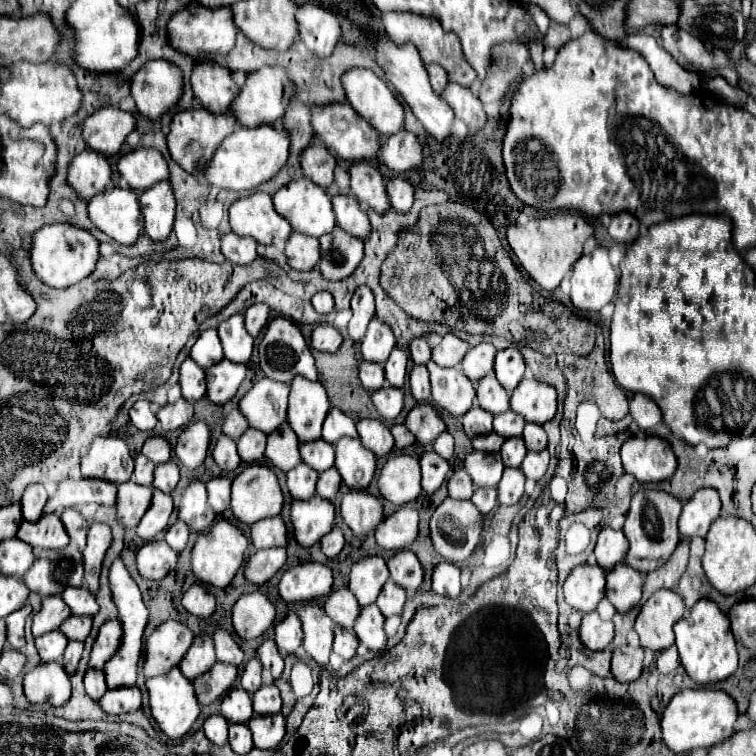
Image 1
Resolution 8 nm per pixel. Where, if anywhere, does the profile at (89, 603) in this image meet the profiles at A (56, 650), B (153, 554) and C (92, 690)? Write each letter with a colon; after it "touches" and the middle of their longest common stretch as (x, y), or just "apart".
A: apart
B: apart
C: apart

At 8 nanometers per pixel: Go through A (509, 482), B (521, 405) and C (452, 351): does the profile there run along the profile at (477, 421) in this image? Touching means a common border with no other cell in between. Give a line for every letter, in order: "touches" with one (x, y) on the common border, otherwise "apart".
A: apart
B: apart
C: apart

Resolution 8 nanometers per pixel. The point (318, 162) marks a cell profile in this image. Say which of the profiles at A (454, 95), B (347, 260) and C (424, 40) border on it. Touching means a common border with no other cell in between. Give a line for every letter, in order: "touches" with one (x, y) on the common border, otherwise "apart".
A: apart
B: apart
C: apart

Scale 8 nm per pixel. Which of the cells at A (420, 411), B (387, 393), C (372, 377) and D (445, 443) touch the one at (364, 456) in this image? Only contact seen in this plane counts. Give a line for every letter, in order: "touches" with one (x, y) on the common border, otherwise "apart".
A: apart
B: apart
C: apart
D: apart

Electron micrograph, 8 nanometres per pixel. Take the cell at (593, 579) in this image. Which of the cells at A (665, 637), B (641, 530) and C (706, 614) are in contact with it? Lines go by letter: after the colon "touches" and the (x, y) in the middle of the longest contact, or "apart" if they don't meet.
A: apart
B: apart
C: apart

